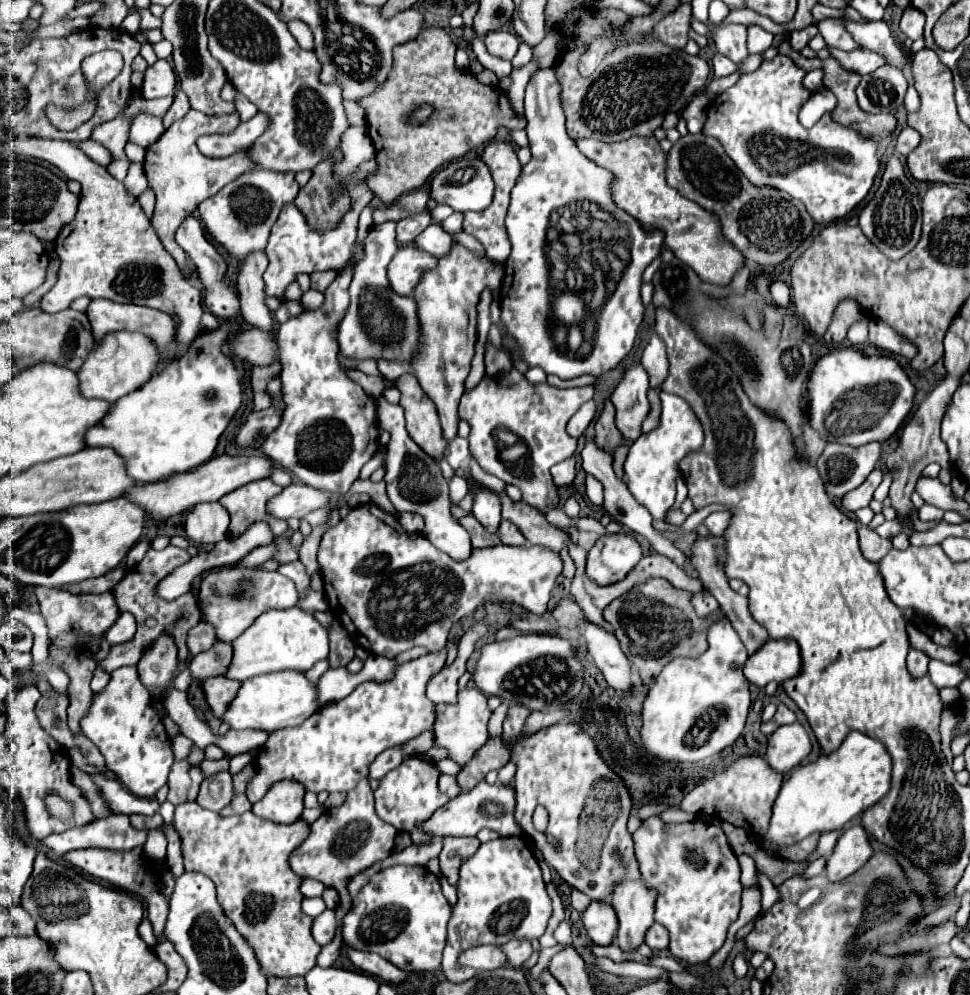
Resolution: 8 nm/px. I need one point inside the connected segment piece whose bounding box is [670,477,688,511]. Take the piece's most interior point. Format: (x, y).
(682, 491)

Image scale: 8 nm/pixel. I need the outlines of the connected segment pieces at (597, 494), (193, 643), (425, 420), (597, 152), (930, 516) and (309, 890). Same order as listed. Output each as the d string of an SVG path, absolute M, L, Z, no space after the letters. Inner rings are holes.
M587 473L585 487L587 487L587 497L591 499L591 503L597 505L597 507L601 507L601 503L603 503L603 485L599 483L599 479L595 479L593 475Z
M201 621L195 627L191 627L191 631L187 633L187 649L191 655L197 655L199 651L207 651L207 647L211 647L213 643L217 643L217 639L209 623Z
M403 375L397 379L397 389L401 391L401 407L405 409L407 433L409 437L433 457L435 463L445 459L447 441L439 423L435 403L419 387L415 375Z
M633 135L625 141L603 143L599 139L575 139L579 151L613 173L611 197L615 205L635 217L645 231L663 231L663 243L673 251L673 255L687 263L701 281L727 285L737 269L745 263L745 257L735 251L727 239L723 239L717 215L705 211L697 203L681 197L665 181L665 151L659 147L655 137Z
M923 505L919 509L919 519L923 522L940 521L943 519L944 511L939 511L937 507L931 507L931 505Z
M303 879L303 883L301 883L303 897L319 897L323 893L323 889L325 889L325 885L317 879Z

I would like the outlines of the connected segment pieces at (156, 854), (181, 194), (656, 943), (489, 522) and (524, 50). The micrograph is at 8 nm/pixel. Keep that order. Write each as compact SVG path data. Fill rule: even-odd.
M151 829L143 849L145 849L145 855L149 855L151 859L165 859L165 849L167 849L165 835L159 829Z
M189 109L189 113L175 121L161 137L157 143L153 143L147 149L147 157L145 157L145 175L149 181L149 187L155 193L155 211L153 211L153 227L163 243L163 247L171 253L171 257L177 261L181 273L185 275L185 279L191 279L193 275L193 263L187 259L185 251L177 245L175 241L175 231L177 227L189 217L193 215L193 211L199 207L201 201L213 197L215 193L221 191L221 187L225 187L227 183L231 183L233 179L237 179L237 175L247 173L249 169L255 169L255 163L251 163L251 159L247 159L245 151L239 151L231 157L223 157L223 159L209 159L203 157L195 145L197 137L203 133L225 133L225 131L233 131L239 125L239 113L229 113L229 115L205 115L199 111Z
M653 923L653 925L649 927L649 931L647 931L645 943L647 943L651 949L657 949L657 951L667 949L667 947L669 947L669 935L667 935L667 929L665 929L663 925L659 925L659 923Z
M487 489L477 491L473 503L473 515L489 533L497 533L501 523L501 503L499 499L495 499L495 493Z
M521 43L521 45L519 45L517 55L515 55L515 59L513 59L511 63L513 63L513 67L515 67L515 69L519 69L519 67L527 65L529 61L531 61L531 47L527 47L525 43Z

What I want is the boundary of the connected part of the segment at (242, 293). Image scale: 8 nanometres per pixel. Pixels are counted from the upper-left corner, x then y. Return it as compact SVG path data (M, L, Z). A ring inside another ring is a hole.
M265 253L249 255L239 269L237 291L241 299L241 319L251 327L273 333L275 321L269 307L265 305L265 283L263 283L265 269L267 269Z

